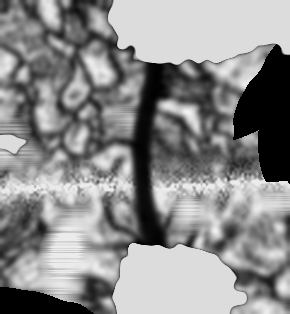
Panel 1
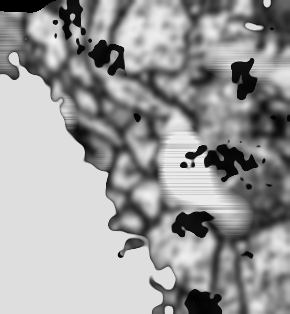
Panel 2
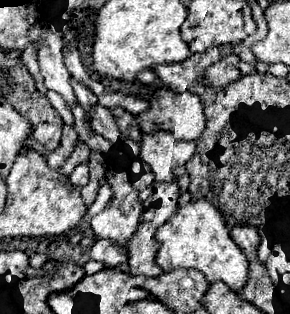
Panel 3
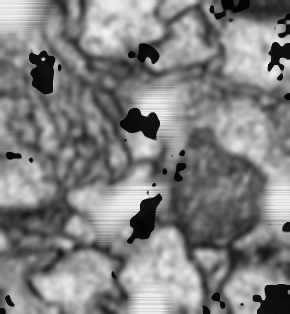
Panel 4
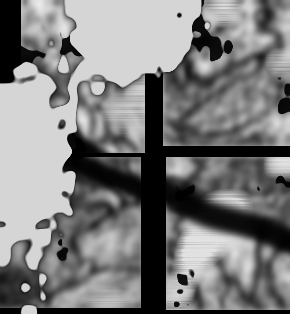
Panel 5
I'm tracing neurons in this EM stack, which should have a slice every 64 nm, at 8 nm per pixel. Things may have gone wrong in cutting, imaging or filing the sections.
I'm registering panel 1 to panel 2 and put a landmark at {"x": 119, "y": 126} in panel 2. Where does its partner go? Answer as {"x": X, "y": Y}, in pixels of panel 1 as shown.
{"x": 80, "y": 48}

